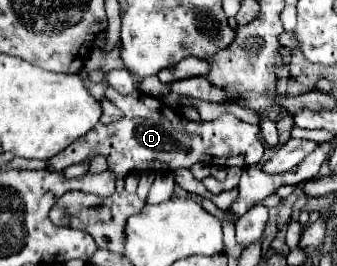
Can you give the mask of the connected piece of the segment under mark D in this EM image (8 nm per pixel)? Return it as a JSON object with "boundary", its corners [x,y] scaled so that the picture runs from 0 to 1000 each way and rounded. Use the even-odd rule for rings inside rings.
{"boundary":[[[243,259],[231,282],[243,282],[243,305],[273,365],[291,380],[315,365],[362,417],[362,447],[326,470],[285,462],[202,560],[172,575],[166,590],[148,590],[136,605],[142,643],[184,643],[208,620],[273,605],[279,590],[303,583],[320,605],[320,643],[338,650],[344,673],[368,673],[380,650],[516,643],[528,628],[570,628],[588,605],[641,628],[748,628],[766,620],[783,590],[783,545],[772,530],[766,470],[724,462],[694,432],[659,432],[635,455],[564,455],[534,417],[499,402],[463,365],[451,372],[433,357],[433,380],[421,380],[427,357],[415,342],[362,365],[320,312],[273,312],[255,259]]]}

